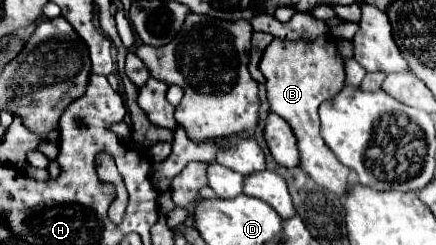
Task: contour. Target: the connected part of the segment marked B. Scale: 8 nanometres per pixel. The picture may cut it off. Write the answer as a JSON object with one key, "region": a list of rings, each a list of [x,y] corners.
{"region":[[[322,35],[316,41],[282,41],[274,39],[260,61],[260,71],[266,77],[268,101],[276,115],[286,119],[298,139],[300,149],[300,167],[324,189],[336,193],[340,199],[346,197],[346,191],[356,185],[354,175],[344,167],[336,155],[326,147],[318,129],[318,107],[322,101],[334,97],[344,85],[344,63],[338,53],[338,47],[330,35]]]}

